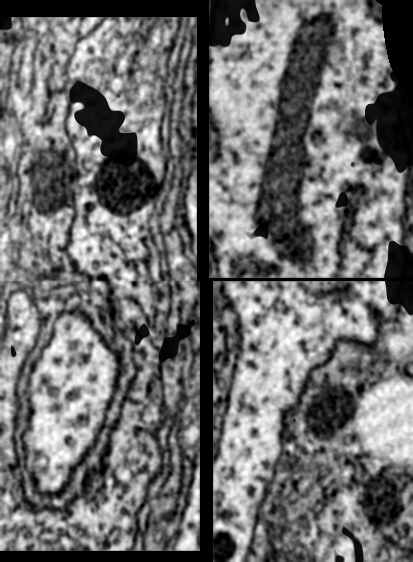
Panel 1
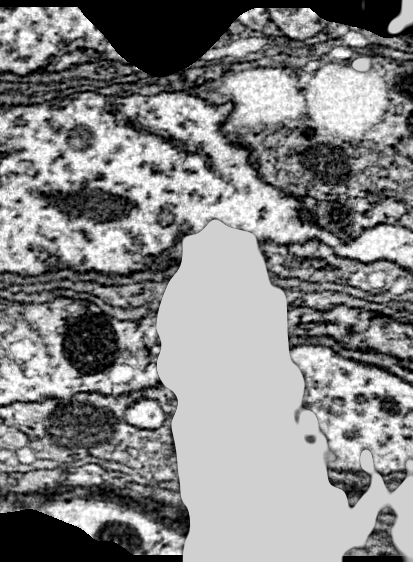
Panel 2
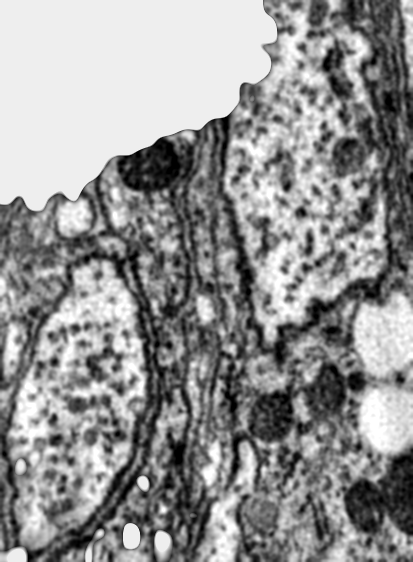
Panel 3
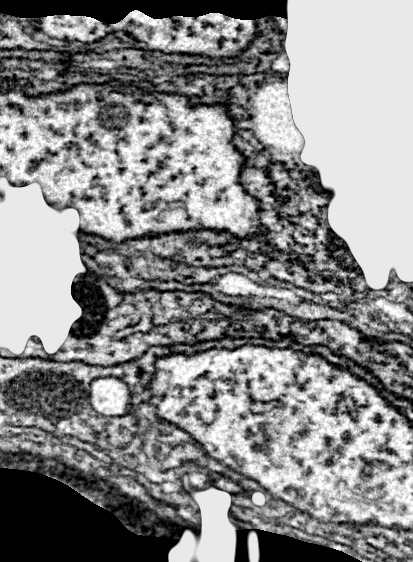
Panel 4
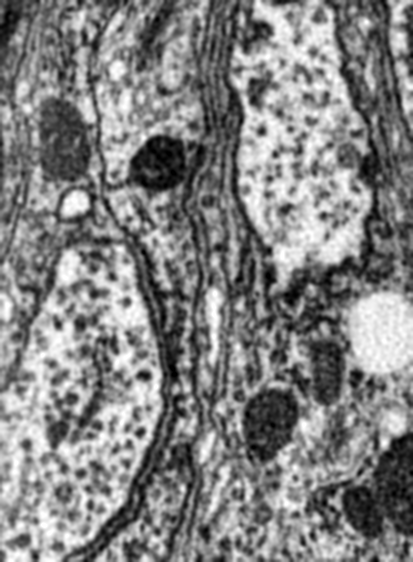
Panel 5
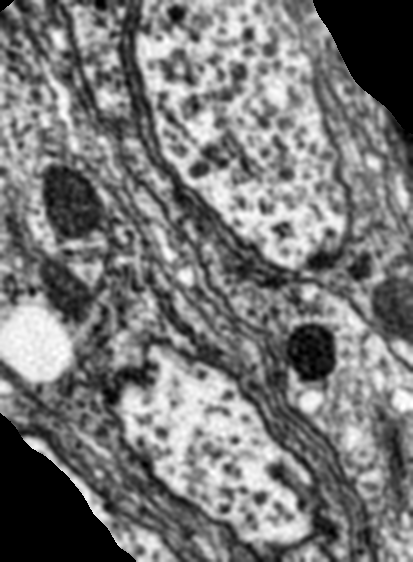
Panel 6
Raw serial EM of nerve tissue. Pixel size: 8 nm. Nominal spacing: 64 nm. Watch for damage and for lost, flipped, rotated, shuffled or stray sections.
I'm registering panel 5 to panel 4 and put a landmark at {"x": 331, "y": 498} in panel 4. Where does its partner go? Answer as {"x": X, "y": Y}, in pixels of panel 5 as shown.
{"x": 19, "y": 447}

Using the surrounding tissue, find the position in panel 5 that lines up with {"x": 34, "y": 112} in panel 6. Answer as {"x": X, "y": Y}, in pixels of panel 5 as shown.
{"x": 247, "y": 519}

